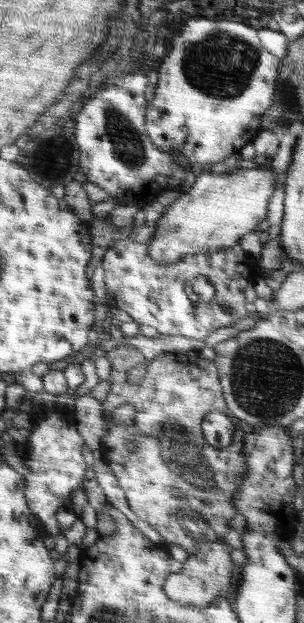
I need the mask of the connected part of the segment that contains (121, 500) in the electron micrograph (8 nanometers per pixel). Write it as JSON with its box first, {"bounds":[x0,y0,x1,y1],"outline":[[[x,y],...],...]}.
{"bounds":[93,460,164,543],"outline":[[[97,460],[95,464],[93,464],[93,469],[95,469],[95,479],[97,479],[99,486],[103,489],[110,509],[123,513],[131,521],[131,524],[135,526],[139,532],[143,532],[149,540],[157,543],[163,542],[164,538],[161,538],[159,532],[156,532],[154,528],[149,526],[149,523],[144,518],[137,516],[137,514],[131,510],[124,490],[121,488],[111,467],[107,465],[107,462]]]}

